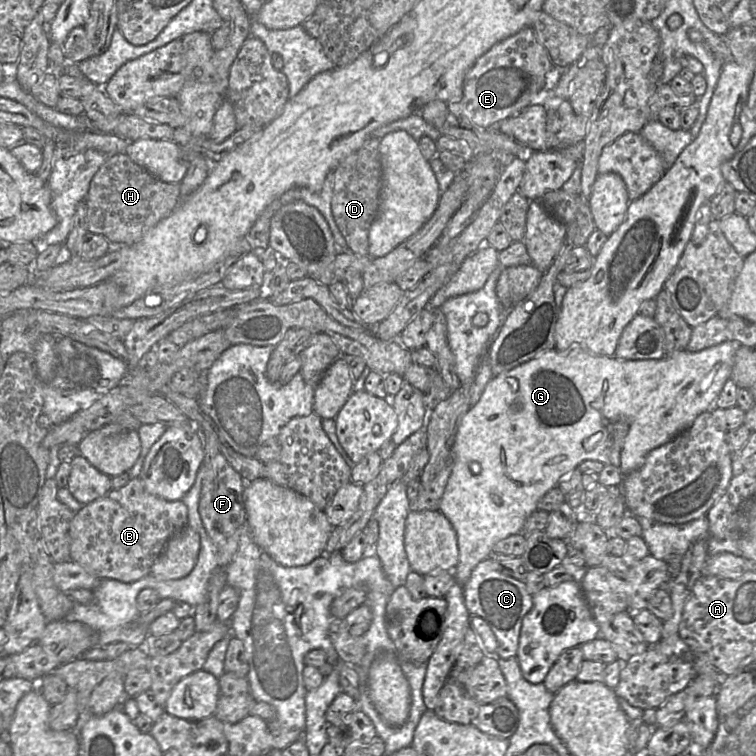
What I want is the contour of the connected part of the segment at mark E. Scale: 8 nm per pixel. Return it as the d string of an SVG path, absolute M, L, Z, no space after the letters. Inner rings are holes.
M531 27L496 43L485 54L477 59L466 73L463 82L463 96L459 102L447 103L448 111L460 121L468 121L478 128L492 128L499 121L512 117L529 106L539 103L548 96L548 78L555 66L546 49L538 42Z

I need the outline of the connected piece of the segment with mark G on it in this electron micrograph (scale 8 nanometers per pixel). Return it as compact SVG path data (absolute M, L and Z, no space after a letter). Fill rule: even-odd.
M728 340L698 352L680 350L665 355L661 359L646 360L620 359L615 355L594 355L580 346L571 346L562 351L553 347L507 372L493 376L479 401L463 415L456 429L451 447L454 459L453 468L439 505L439 511L448 518L457 535L459 560L453 571L457 584L461 587L466 584L473 569L479 562L489 557L498 541L510 535L522 533L527 517L538 509L539 500L550 489L558 486L562 476L568 476L580 463L585 460L600 461L604 465L614 466L625 476L641 468L651 450L673 440L689 428L701 413L711 411L724 384L731 377L734 356L741 345L737 341Z

